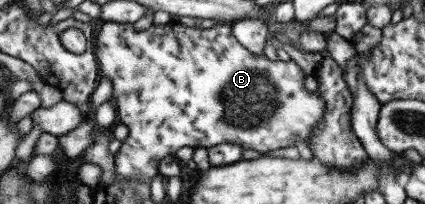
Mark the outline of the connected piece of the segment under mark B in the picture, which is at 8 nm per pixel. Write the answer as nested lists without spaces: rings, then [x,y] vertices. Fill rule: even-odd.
[[[172,21],[169,24],[163,26],[157,26],[153,24],[147,30],[143,32],[136,32],[133,28],[133,24],[119,24],[115,22],[105,22],[97,34],[97,42],[94,45],[94,54],[99,64],[99,79],[106,77],[113,85],[113,94],[111,102],[116,106],[117,119],[114,124],[126,124],[129,130],[129,136],[122,142],[120,150],[115,154],[115,174],[116,180],[122,183],[129,179],[137,179],[139,183],[152,184],[152,178],[159,174],[157,166],[159,162],[169,156],[174,155],[176,151],[185,146],[197,148],[206,148],[207,150],[217,144],[237,144],[244,150],[254,150],[260,154],[267,154],[269,151],[279,150],[279,148],[296,147],[309,148],[309,138],[313,134],[313,130],[317,128],[317,125],[322,119],[323,113],[326,111],[326,102],[323,97],[318,93],[309,93],[305,90],[305,73],[303,70],[293,61],[289,62],[272,62],[265,55],[255,55],[252,52],[247,51],[232,34],[231,23],[223,23],[209,28],[208,30],[202,30],[199,28],[188,28],[185,25],[181,25],[179,22]]]

